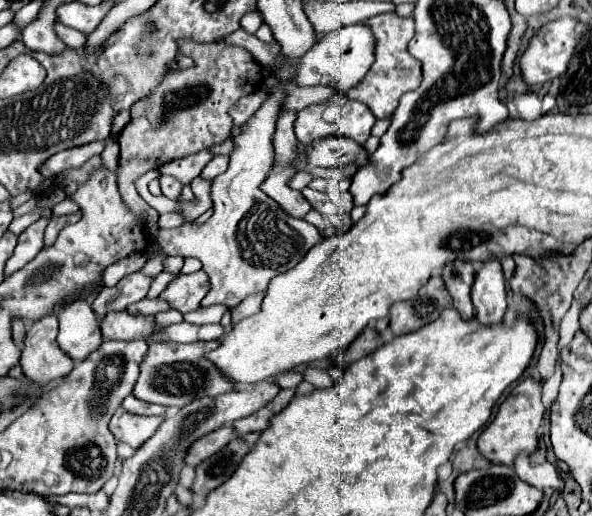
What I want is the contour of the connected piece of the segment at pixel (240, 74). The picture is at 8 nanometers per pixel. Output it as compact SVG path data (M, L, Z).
M183 39L178 42L178 53L191 57L195 61L193 69L167 69L161 83L151 89L151 93L147 97L143 97L143 101L147 101L147 111L141 117L131 119L125 129L119 133L117 143L119 143L119 169L117 169L117 187L121 193L121 199L125 203L125 207L139 219L139 225L145 227L145 231L151 237L151 243L147 247L147 253L151 253L151 259L147 259L145 267L141 269L147 275L159 275L163 271L163 259L167 257L167 253L157 245L155 233L157 233L157 219L159 213L149 207L143 199L139 199L139 193L135 189L135 179L141 177L143 173L157 169L159 163L169 163L187 155L193 155L201 149L213 147L223 143L225 139L229 139L231 133L231 117L229 117L229 107L243 95L249 95L253 89L257 89L259 79L261 79L261 67L259 63L251 57L251 53L247 53L247 49L237 47L237 45L229 45L229 43L197 43L193 39Z

